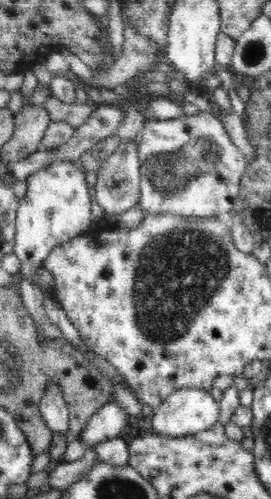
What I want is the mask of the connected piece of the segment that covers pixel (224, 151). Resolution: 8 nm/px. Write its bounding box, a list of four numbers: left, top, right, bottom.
[135,111,247,217]

